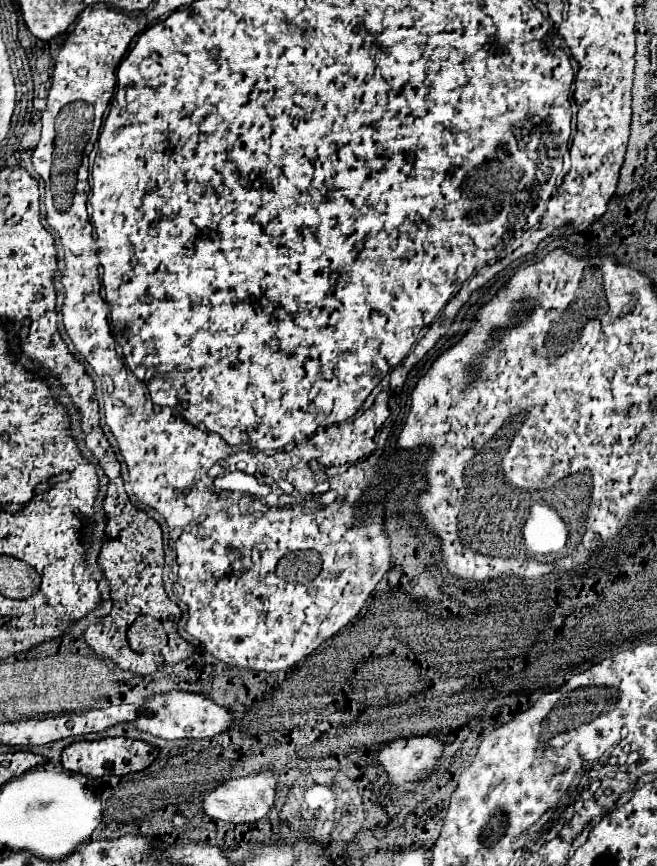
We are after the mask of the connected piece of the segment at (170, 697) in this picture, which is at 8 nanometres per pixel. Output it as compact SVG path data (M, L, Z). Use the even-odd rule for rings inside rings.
M170 691L164 695L150 697L144 703L144 709L148 709L148 713L152 713L152 717L148 719L148 713L144 713L144 717L140 717L140 721L136 721L136 729L152 733L162 739L212 739L234 727L232 713L228 709L216 705L206 695Z

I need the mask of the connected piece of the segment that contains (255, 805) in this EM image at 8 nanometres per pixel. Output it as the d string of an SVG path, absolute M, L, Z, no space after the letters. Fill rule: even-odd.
M262 771L250 777L240 777L240 779L222 783L204 799L202 807L204 807L204 813L214 821L226 821L234 825L254 823L254 821L260 821L272 809L276 799L276 789L278 789L278 775L274 771Z

